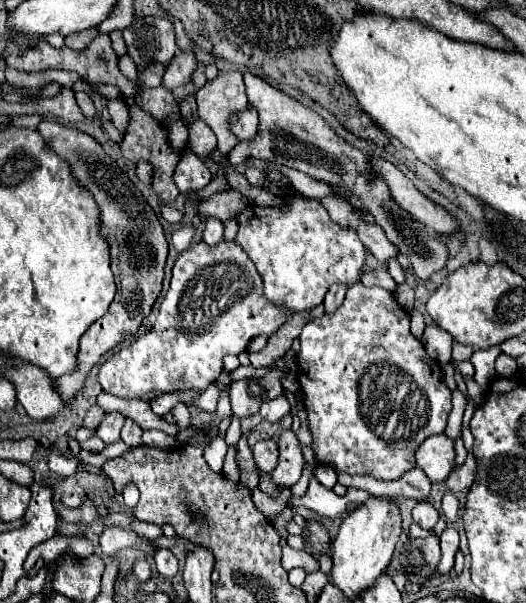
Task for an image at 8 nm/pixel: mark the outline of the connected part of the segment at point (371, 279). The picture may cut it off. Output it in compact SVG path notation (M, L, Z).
M389 270L365 272L365 274L361 276L361 284L365 284L365 286L381 286L381 288L385 288L385 290L389 290L389 292L393 292L393 290L397 288L397 284L395 284L395 280L391 278Z

